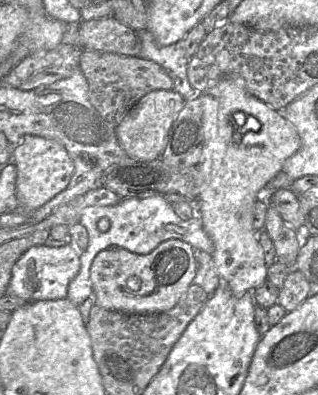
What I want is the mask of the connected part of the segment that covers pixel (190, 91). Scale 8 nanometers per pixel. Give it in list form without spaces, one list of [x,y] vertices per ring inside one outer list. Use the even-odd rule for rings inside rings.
[[[147,29],[137,31],[141,42],[139,56],[159,64],[173,81],[173,90],[177,91],[185,100],[194,98],[198,93],[191,86],[187,69],[191,59],[186,54],[183,42],[179,41],[172,45],[162,46],[158,44]]]

